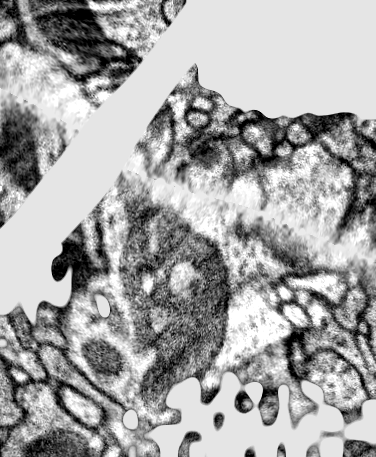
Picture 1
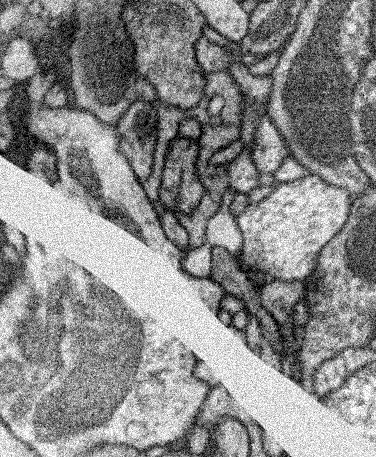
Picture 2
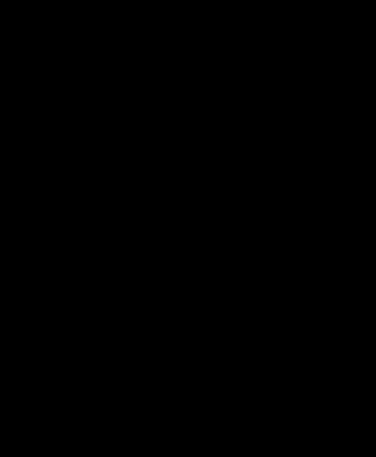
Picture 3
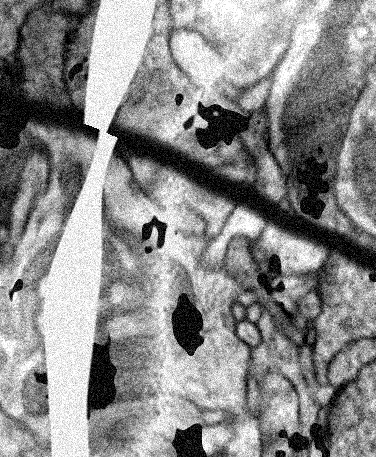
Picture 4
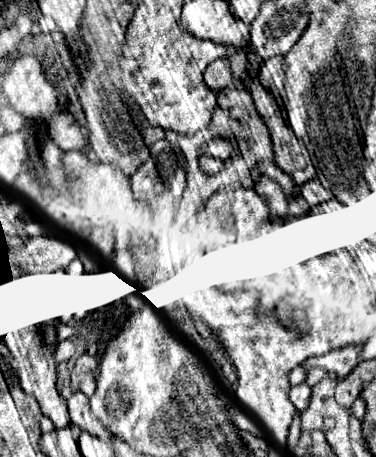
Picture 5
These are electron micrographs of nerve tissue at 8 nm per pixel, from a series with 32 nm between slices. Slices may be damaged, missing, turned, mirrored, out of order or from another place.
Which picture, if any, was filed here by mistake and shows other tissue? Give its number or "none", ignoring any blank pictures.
none

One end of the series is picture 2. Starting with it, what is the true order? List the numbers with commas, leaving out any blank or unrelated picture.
2, 4, 1, 5

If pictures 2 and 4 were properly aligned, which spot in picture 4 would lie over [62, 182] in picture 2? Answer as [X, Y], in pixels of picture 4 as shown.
[48, 192]

